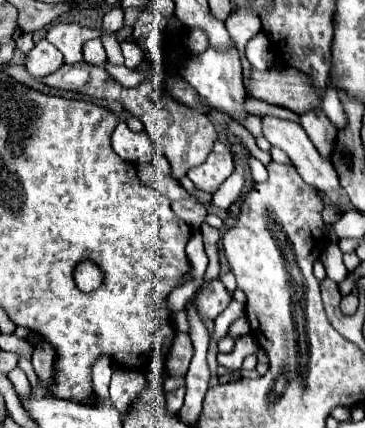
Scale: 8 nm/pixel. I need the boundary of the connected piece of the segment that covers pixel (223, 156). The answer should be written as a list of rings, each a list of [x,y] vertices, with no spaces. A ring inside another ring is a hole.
[[[217,142],[215,148],[211,150],[209,158],[203,164],[191,168],[187,172],[187,176],[195,184],[195,188],[215,194],[219,190],[219,186],[233,174],[233,170],[235,170],[235,166],[233,166],[233,156],[231,156],[229,148],[223,142]]]

